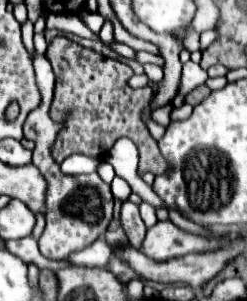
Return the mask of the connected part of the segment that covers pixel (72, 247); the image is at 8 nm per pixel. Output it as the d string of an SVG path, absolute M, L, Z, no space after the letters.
M34 50L34 70L36 70L36 80L42 92L42 106L38 106L38 110L32 110L26 118L24 124L24 136L28 140L36 142L34 148L34 156L32 156L32 164L40 170L40 174L46 178L46 228L38 240L38 248L42 252L42 256L50 258L50 260L66 260L72 252L84 250L86 246L90 246L96 238L100 238L108 224L112 222L112 192L110 192L110 184L106 184L98 174L80 174L80 176L66 176L60 172L60 166L52 160L50 154L50 146L52 140L56 138L60 126L56 122L50 120L48 116L48 108L50 108L50 100L52 100L52 92L54 92L54 72L52 66L48 62L48 58L40 52Z

